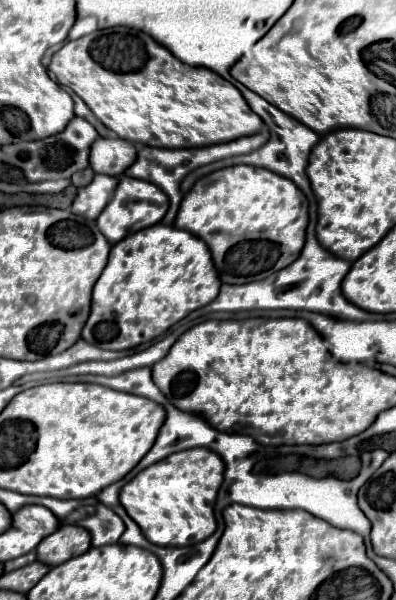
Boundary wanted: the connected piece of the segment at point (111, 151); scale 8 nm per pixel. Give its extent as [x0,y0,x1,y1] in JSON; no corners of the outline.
[90,138,134,176]

